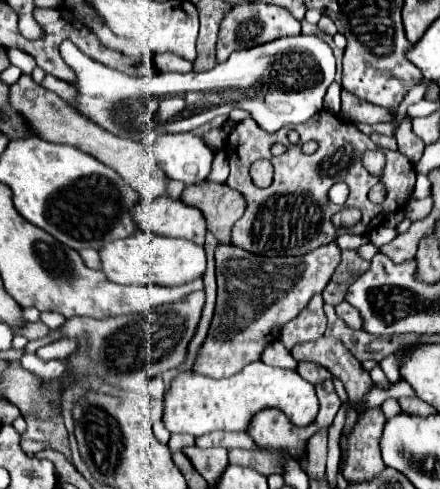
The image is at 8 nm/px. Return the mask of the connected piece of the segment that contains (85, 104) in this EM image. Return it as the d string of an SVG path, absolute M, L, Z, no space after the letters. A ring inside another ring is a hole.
M303 34L279 38L249 50L237 50L227 62L201 74L159 72L149 78L125 76L123 72L87 58L71 42L61 44L61 56L77 74L73 84L79 92L77 110L111 134L139 142L149 140L159 132L191 132L221 114L229 114L233 108L251 112L253 120L267 132L275 132L283 126L297 126L323 108L323 96L335 80L333 50L319 36ZM175 96L181 96L183 100L193 96L193 102L171 120L161 122L157 114L161 100Z

